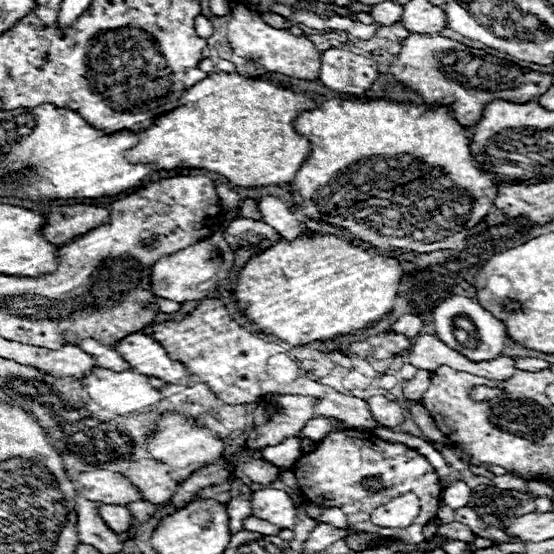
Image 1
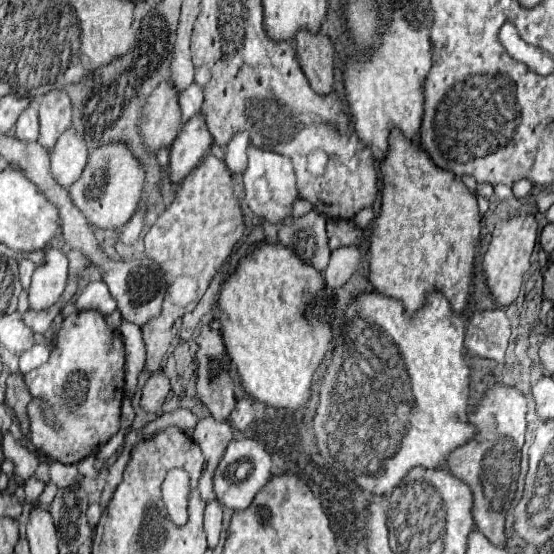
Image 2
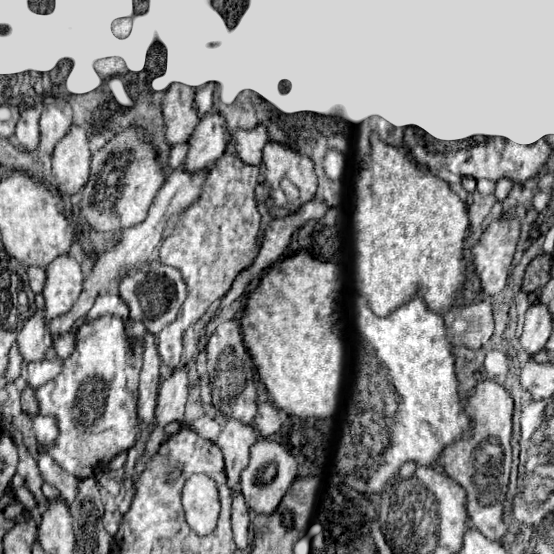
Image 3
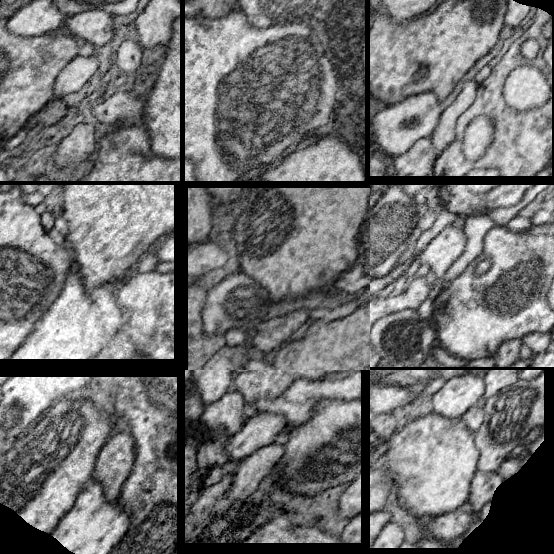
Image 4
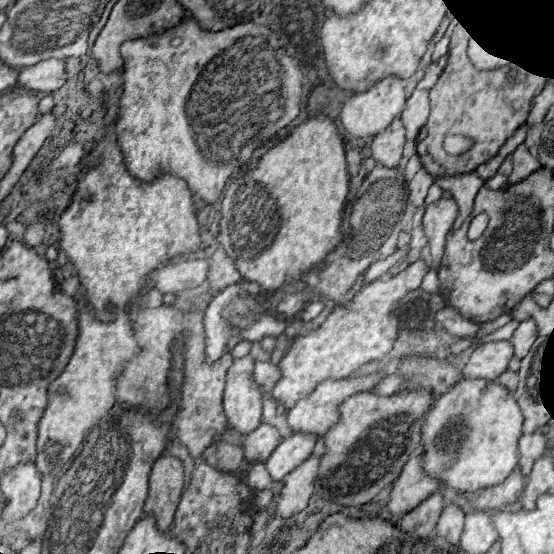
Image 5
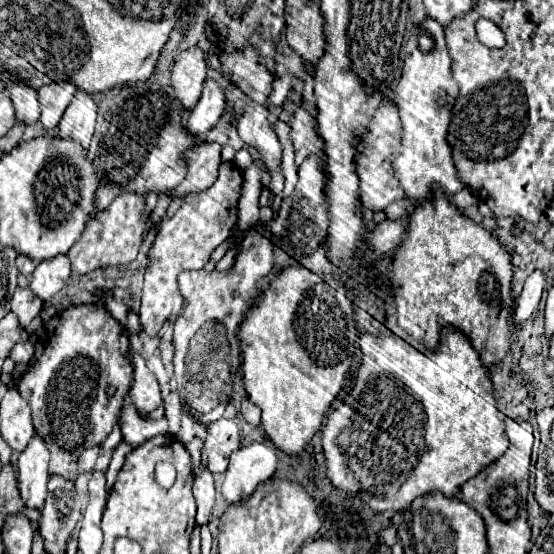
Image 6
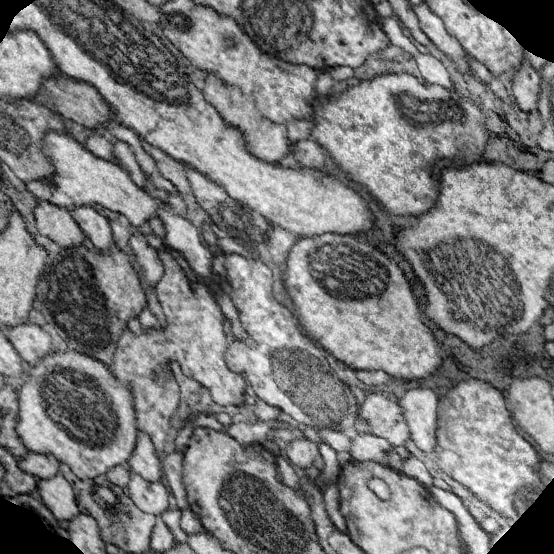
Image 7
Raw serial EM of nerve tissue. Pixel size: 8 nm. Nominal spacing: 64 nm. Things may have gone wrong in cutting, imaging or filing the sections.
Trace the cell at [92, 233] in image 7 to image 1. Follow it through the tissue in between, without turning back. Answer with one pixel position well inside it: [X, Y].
[140, 349]

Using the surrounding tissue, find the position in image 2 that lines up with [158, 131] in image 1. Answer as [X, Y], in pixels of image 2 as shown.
[414, 147]

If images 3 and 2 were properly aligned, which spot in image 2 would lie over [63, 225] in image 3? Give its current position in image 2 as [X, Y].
[56, 216]

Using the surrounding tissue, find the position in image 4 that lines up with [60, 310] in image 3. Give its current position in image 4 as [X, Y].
[474, 377]

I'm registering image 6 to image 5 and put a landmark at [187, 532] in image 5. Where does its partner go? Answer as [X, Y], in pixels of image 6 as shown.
[270, 7]

